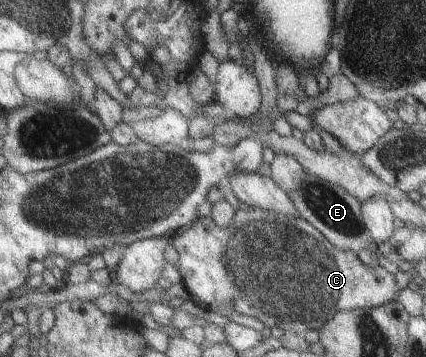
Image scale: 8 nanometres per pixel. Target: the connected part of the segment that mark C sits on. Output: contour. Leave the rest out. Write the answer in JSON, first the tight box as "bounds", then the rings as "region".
{"bounds":[170,204,400,334],"region":[[[243,204],[242,210],[237,211],[235,219],[232,224],[227,227],[220,226],[212,217],[200,217],[194,221],[193,225],[177,232],[170,237],[171,245],[178,252],[178,270],[182,277],[182,283],[194,295],[198,302],[202,304],[210,304],[220,310],[230,314],[232,312],[242,314],[244,316],[254,316],[259,319],[264,326],[281,328],[284,331],[295,330],[303,334],[307,329],[319,331],[338,311],[349,311],[364,307],[379,307],[390,301],[396,301],[400,296],[400,288],[396,284],[396,276],[394,273],[388,272],[382,266],[371,268],[367,266],[358,258],[356,251],[346,251],[339,249],[329,238],[326,238],[309,220],[302,217],[290,216],[287,214],[275,213],[272,211],[265,211],[264,209],[257,209]]]}

